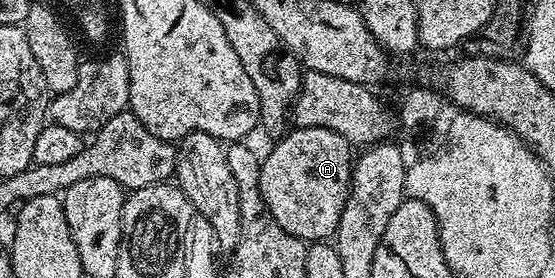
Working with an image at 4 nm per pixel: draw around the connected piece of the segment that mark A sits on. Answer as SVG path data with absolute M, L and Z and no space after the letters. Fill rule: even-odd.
M297 127L280 136L277 143L261 159L259 169L259 185L265 207L291 233L291 237L299 237L306 241L329 241L337 234L339 217L343 213L343 205L349 196L349 187L353 183L354 148L339 133L322 127Z

